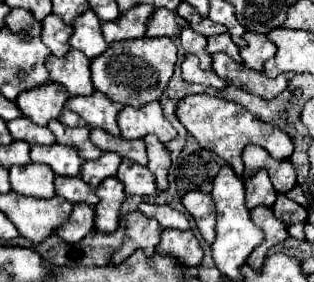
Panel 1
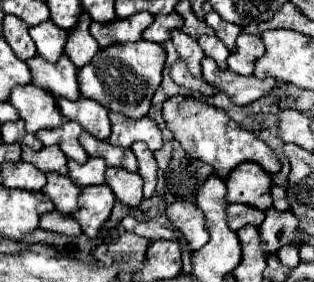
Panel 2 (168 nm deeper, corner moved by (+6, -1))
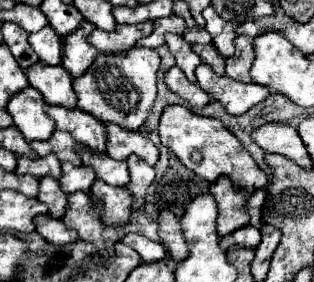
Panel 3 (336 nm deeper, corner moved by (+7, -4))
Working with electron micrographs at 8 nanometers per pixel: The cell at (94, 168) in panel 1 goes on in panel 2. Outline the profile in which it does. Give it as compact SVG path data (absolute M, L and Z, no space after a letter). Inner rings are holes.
M89 159L87 163L75 163L75 161L69 161L67 163L69 167L69 179L79 185L81 189L83 187L89 187L89 185L103 185L105 183L105 161L101 159Z

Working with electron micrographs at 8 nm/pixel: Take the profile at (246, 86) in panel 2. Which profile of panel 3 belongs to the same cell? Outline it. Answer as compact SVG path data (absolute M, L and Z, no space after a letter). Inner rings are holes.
M200 64L196 68L196 80L198 80L198 86L204 92L208 92L212 100L218 100L220 104L224 104L224 108L234 116L248 112L252 106L256 106L258 102L270 96L270 90L266 86L254 84L254 82L250 84L236 82L236 80L230 80L228 76L216 76L212 68L208 68L208 64Z

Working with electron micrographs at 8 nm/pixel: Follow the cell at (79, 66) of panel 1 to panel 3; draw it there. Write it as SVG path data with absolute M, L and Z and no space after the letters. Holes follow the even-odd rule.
M36 62L26 72L30 86L42 92L48 104L58 104L64 108L76 108L76 94L72 90L72 76L68 70L58 66L48 66L44 62Z

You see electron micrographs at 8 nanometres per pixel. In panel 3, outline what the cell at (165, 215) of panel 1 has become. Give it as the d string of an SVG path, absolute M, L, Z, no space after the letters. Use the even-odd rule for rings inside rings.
M126 234L122 238L122 242L132 246L142 256L142 262L156 262L156 260L162 260L166 256L164 244L154 242L142 234Z

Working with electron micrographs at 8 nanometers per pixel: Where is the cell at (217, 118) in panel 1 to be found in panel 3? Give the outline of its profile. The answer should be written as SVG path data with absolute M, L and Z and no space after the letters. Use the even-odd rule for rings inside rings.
M166 106L160 118L160 142L168 146L178 160L202 176L208 182L216 182L218 176L228 176L236 184L236 188L246 190L258 190L268 184L268 176L258 168L258 164L252 160L250 152L220 124L216 118L206 118L200 114L194 114L186 106Z

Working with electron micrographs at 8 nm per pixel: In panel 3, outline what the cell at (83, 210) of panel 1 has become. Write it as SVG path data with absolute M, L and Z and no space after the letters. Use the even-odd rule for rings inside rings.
M48 214L36 216L34 224L36 224L36 232L40 236L44 236L48 242L56 244L56 246L70 244L70 242L78 240L78 236L76 236L76 232L72 232L72 228L68 228L62 220L56 220L56 218L48 216Z

